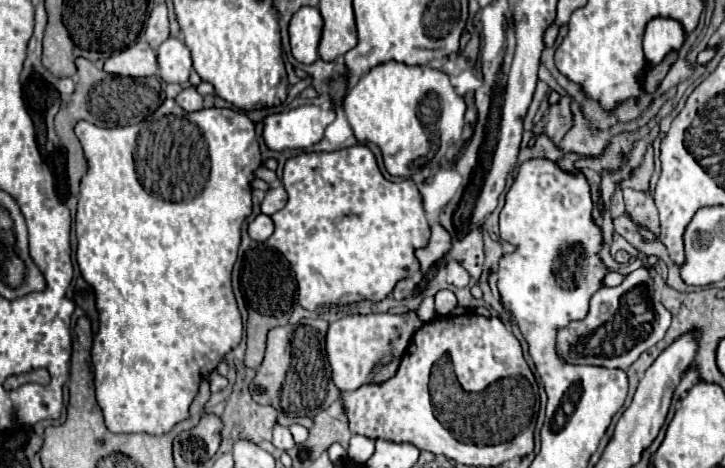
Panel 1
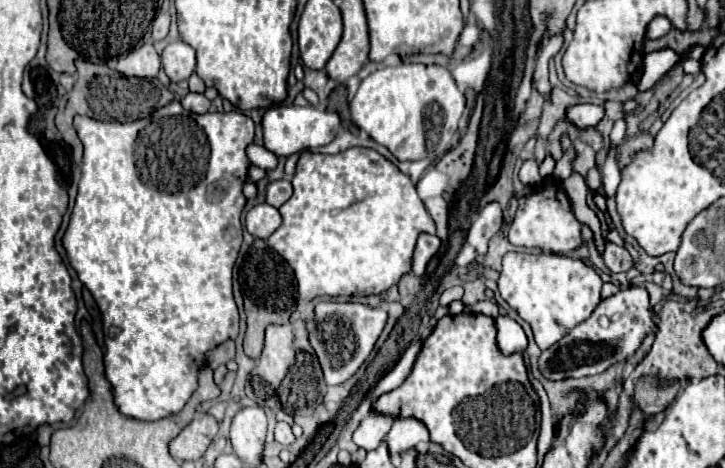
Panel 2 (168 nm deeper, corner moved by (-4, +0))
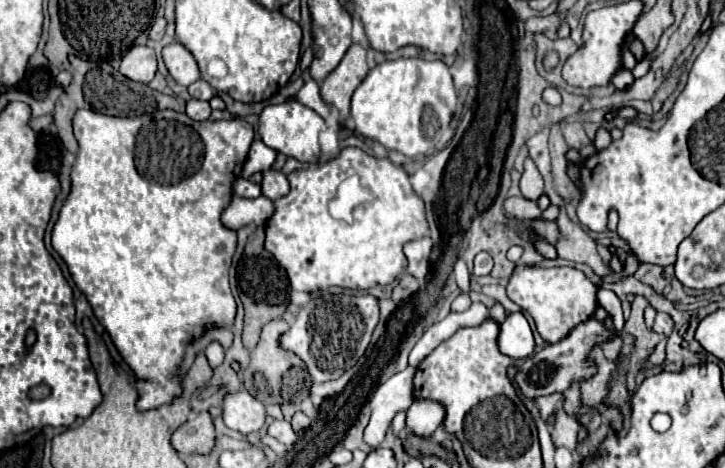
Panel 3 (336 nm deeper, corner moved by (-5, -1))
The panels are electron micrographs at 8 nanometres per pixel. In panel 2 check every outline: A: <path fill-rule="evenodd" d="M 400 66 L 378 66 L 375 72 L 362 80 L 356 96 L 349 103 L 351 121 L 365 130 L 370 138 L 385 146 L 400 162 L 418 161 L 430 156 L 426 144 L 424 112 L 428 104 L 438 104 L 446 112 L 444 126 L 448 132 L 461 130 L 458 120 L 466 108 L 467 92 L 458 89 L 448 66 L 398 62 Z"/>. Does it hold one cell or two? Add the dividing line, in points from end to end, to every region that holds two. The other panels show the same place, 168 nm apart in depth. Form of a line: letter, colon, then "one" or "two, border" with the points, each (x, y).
A: one

